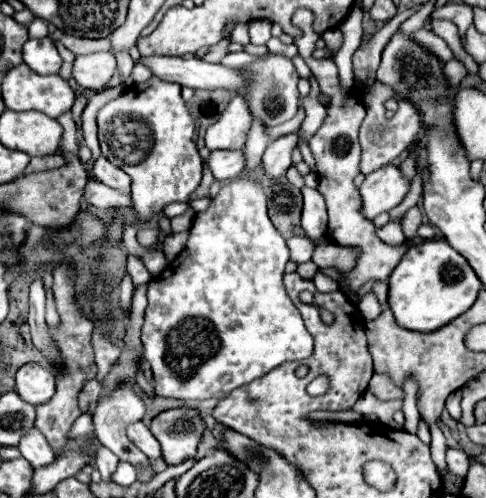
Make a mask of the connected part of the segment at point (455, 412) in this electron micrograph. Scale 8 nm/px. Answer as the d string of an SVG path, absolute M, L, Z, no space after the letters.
M461 389L452 393L446 400L445 408L450 413L451 417L459 422L461 418L461 406L460 402L462 400L462 392Z

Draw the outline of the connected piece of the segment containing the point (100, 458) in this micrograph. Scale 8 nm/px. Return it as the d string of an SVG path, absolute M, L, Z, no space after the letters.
M100 448L94 466L98 468L104 482L112 482L112 474L116 470L116 464L118 464L118 456L112 454L108 448Z

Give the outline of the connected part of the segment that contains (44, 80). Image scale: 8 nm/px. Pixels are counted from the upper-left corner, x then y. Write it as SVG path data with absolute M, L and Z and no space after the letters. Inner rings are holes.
M24 62L14 66L12 70L6 72L4 82L2 82L2 98L8 110L14 112L24 112L24 110L38 110L48 114L50 118L58 118L62 112L70 110L74 104L74 92L72 88L60 80L60 76L40 76L36 72L32 72Z

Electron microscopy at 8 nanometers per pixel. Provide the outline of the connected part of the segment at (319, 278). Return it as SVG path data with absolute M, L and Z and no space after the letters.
M320 271L316 272L313 278L313 282L319 292L328 293L339 289L339 285L335 280L326 276Z

